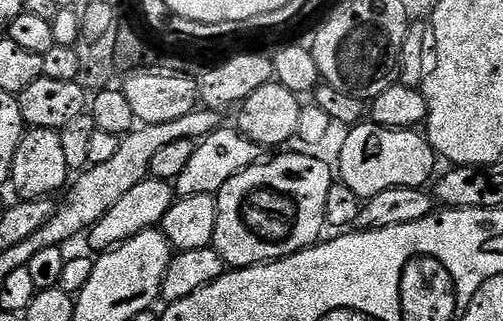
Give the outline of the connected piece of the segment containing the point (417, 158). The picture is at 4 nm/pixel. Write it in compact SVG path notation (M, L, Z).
M372 120L352 127L341 142L341 155L337 158L339 181L347 184L347 188L362 200L379 196L379 192L387 192L391 188L424 187L425 181L434 177L433 165L439 162L439 158L434 154L428 137L417 133L421 132L413 128L392 130Z

